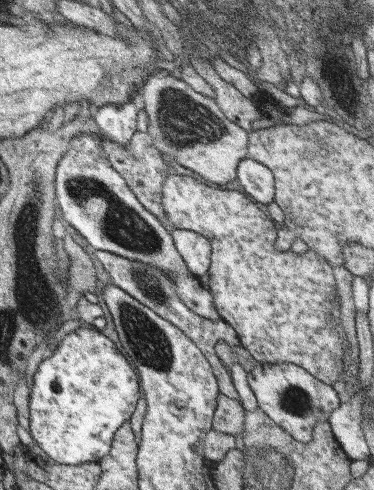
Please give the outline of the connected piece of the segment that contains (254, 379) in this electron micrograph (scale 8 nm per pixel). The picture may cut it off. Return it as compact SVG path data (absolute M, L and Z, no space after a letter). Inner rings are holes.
M257 361L258 364L246 372L246 381L256 398L258 407L287 434L300 443L308 443L312 439L318 422L328 421L329 412L341 403L336 392L329 384L316 379L305 368L293 363L268 363Z

